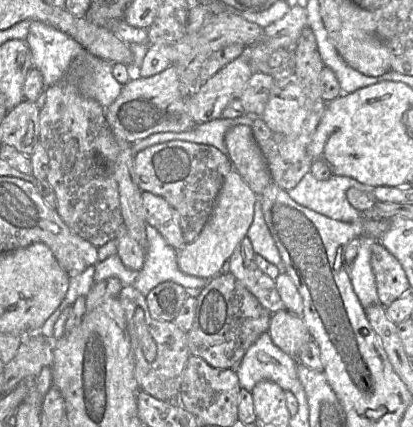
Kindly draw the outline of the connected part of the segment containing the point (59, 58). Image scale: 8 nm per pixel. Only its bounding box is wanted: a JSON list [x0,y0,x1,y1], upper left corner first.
[26,20,85,87]

